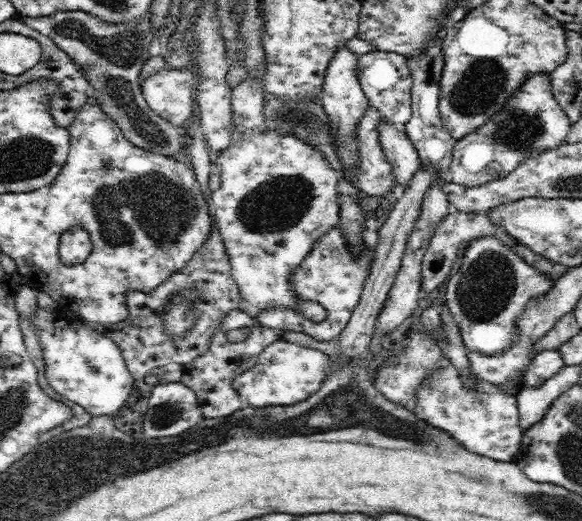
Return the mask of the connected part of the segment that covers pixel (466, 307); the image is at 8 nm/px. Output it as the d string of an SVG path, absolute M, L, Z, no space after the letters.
M479 237L469 243L461 268L447 280L444 302L468 351L495 355L517 344L519 331L515 319L525 311L531 297L545 295L554 283L555 280L526 263L497 237Z

